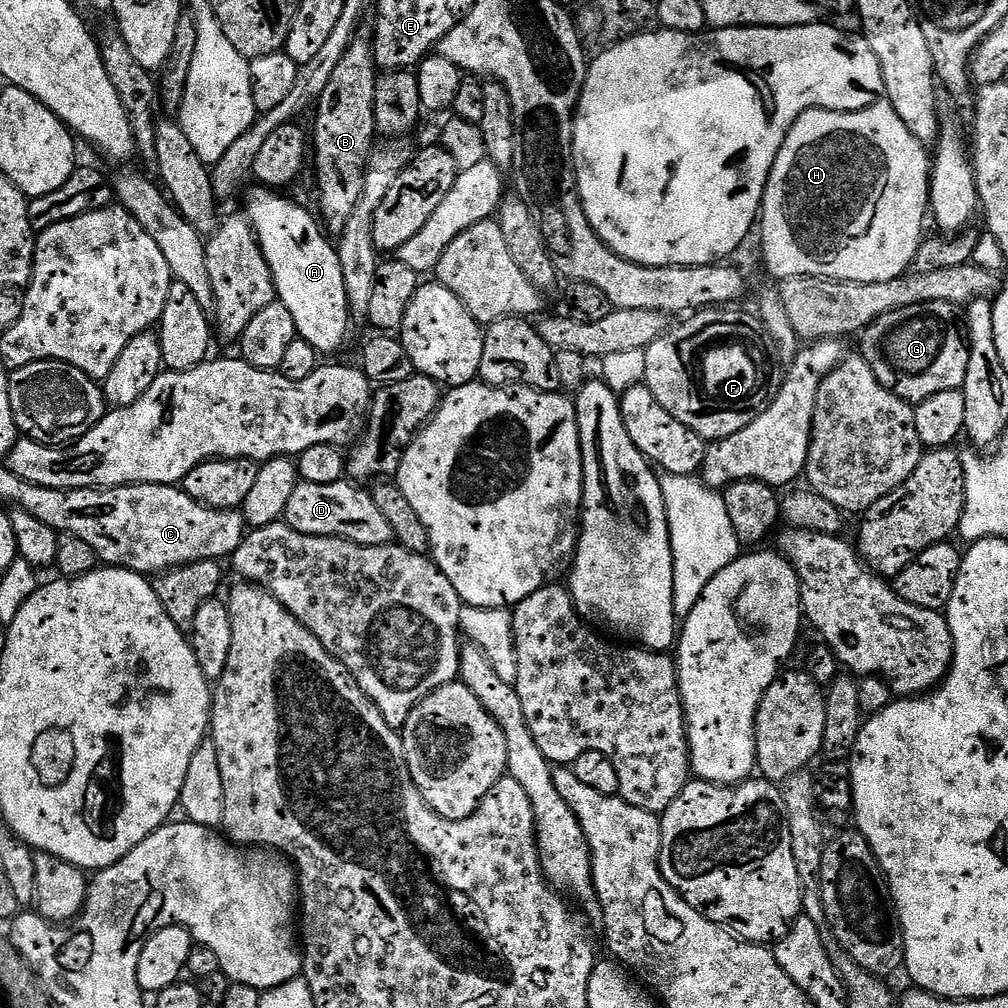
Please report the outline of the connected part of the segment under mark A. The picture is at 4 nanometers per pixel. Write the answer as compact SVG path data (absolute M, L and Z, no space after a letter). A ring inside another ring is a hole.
M268 190L252 204L250 219L256 230L256 237L260 242L260 249L264 251L266 262L272 271L272 278L276 282L276 295L279 303L290 310L290 318L294 318L294 326L299 339L310 342L317 353L336 352L348 340L348 312L350 305L346 292L346 282L342 274L339 251L320 233L316 220L300 204L292 200L283 200L283 195Z

